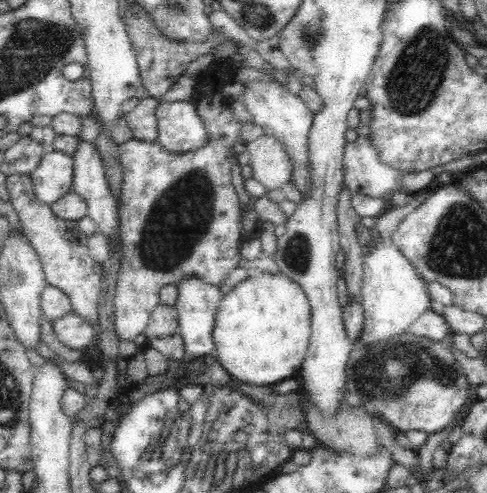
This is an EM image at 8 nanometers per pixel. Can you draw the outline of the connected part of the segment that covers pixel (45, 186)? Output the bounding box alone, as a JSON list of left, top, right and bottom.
[29,150,74,205]

